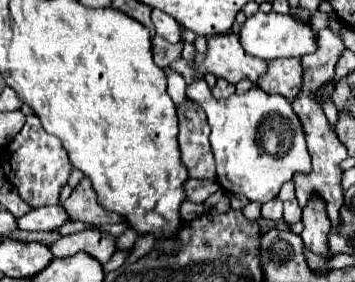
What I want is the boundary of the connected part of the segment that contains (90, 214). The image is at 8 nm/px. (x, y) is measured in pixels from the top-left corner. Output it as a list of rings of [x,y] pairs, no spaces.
[[[82,178],[82,182],[78,184],[78,188],[72,190],[70,198],[62,204],[72,220],[82,220],[90,226],[104,226],[110,222],[122,222],[124,218],[118,214],[112,214],[106,208],[100,208],[100,202],[96,200],[96,190],[92,188],[92,182],[88,178]]]

